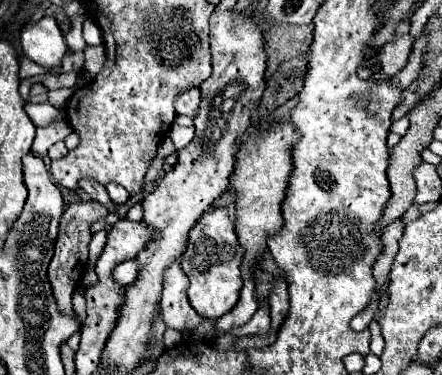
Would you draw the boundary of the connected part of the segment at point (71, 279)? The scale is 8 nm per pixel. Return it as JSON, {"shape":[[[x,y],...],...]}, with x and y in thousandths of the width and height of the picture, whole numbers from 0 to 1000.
{"shape":[[[201,533],[201,539],[170,539],[156,544],[138,576],[138,603],[133,603],[133,629],[124,645],[124,677],[120,693],[106,715],[106,741],[115,752],[115,773],[129,805],[129,821],[138,827],[138,837],[161,843],[165,821],[161,821],[161,784],[174,768],[174,757],[183,752],[183,725],[197,704],[201,688],[201,645],[206,645],[206,619],[201,603],[219,587],[229,587],[242,571],[242,555],[233,544],[224,544],[219,533]]]}

